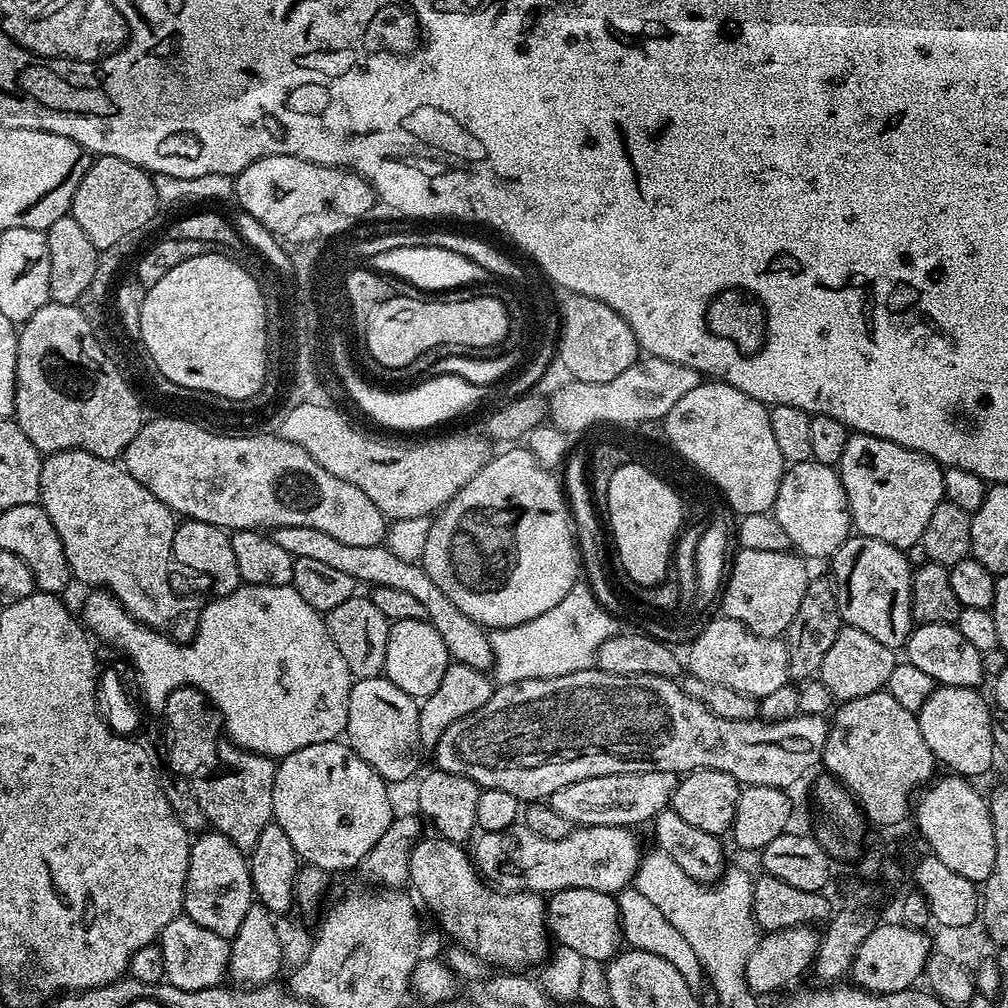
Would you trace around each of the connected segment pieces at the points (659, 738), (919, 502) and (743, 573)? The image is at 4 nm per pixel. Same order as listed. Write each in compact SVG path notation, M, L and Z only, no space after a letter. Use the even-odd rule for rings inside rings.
M595 666L586 670L578 670L574 674L562 674L558 678L538 678L537 680L523 680L513 684L500 684L486 702L486 706L478 706L474 714L466 714L466 718L455 720L438 738L434 749L436 755L435 767L442 772L458 774L470 778L481 789L497 788L506 790L506 794L514 794L514 798L521 802L544 802L558 790L570 786L570 782L582 782L582 778L598 778L610 774L630 774L631 772L675 772L687 774L696 772L700 768L710 770L722 770L730 774L742 786L774 786L785 790L791 789L791 784L796 784L811 768L819 769L824 758L824 747L828 737L829 721L824 716L806 716L797 714L782 722L770 722L769 720L754 719L746 722L730 722L726 718L718 718L718 714L710 714L702 702L690 698L680 689L675 679L667 680L654 674L634 674L623 676L622 674L610 674L603 672Z
M849 435L838 471L846 494L851 527L859 535L878 538L878 542L886 542L901 550L920 542L922 530L926 530L926 522L930 522L930 514L934 514L934 506L944 499L944 468L938 461L916 448L898 446L898 442L877 436Z
M740 548L739 551L731 557L730 571L726 576L726 583L722 588L722 601L724 600L723 615L731 620L742 622L754 634L759 636L783 637L787 633L790 622L794 622L794 614L798 614L798 605L808 589L810 573L804 563L803 555L795 551L775 552L774 550L750 550L749 548Z

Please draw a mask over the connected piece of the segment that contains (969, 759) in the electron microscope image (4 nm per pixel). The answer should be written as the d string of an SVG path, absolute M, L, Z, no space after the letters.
M937 686L916 713L922 739L930 746L933 761L937 765L945 764L949 773L965 778L986 775L998 760L992 733L993 709L980 694L966 686Z

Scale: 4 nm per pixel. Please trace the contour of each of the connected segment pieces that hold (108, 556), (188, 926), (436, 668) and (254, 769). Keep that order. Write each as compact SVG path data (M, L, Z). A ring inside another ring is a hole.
M60 451L49 453L43 459L39 478L40 503L62 540L73 577L87 587L109 592L129 614L147 628L162 632L181 642L191 641L198 630L201 605L191 604L172 589L168 564L173 563L172 547L177 517L142 482L138 482L115 459L107 460L88 451Z
M176 916L166 930L158 938L164 963L164 980L178 986L178 990L206 990L217 987L220 979L228 976L228 959L232 953L229 941L225 937L214 934L214 930L206 930L206 926L198 926L189 916Z
M397 620L389 627L383 675L394 682L398 690L410 694L413 700L423 701L425 696L434 694L434 690L442 686L442 674L446 674L449 663L442 634L438 634L427 620Z
M229 740L218 746L220 765L213 774L199 779L194 785L198 806L206 814L209 825L234 842L243 852L257 844L262 830L270 824L273 814L274 778L277 763L269 756L246 751Z

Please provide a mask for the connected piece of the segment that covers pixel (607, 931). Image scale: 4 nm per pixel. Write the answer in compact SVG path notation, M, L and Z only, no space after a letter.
M585 888L558 890L547 897L546 919L555 943L570 947L585 961L607 962L621 951L620 911L613 893Z

